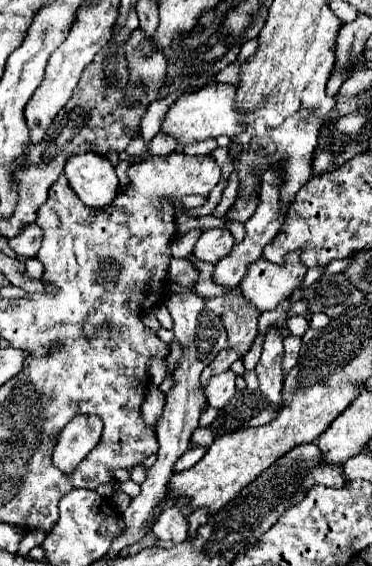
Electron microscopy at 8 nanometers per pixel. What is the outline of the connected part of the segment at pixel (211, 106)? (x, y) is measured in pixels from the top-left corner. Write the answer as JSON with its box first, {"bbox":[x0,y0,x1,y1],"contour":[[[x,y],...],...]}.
{"bbox":[162,83,242,145],"contour":[[[212,83],[208,87],[202,87],[192,93],[182,93],[168,109],[162,121],[162,133],[174,137],[180,145],[190,145],[196,141],[204,141],[208,137],[220,137],[228,135],[234,137],[242,131],[242,121],[236,115],[234,107],[236,99],[236,87],[224,85],[224,83]]]}

